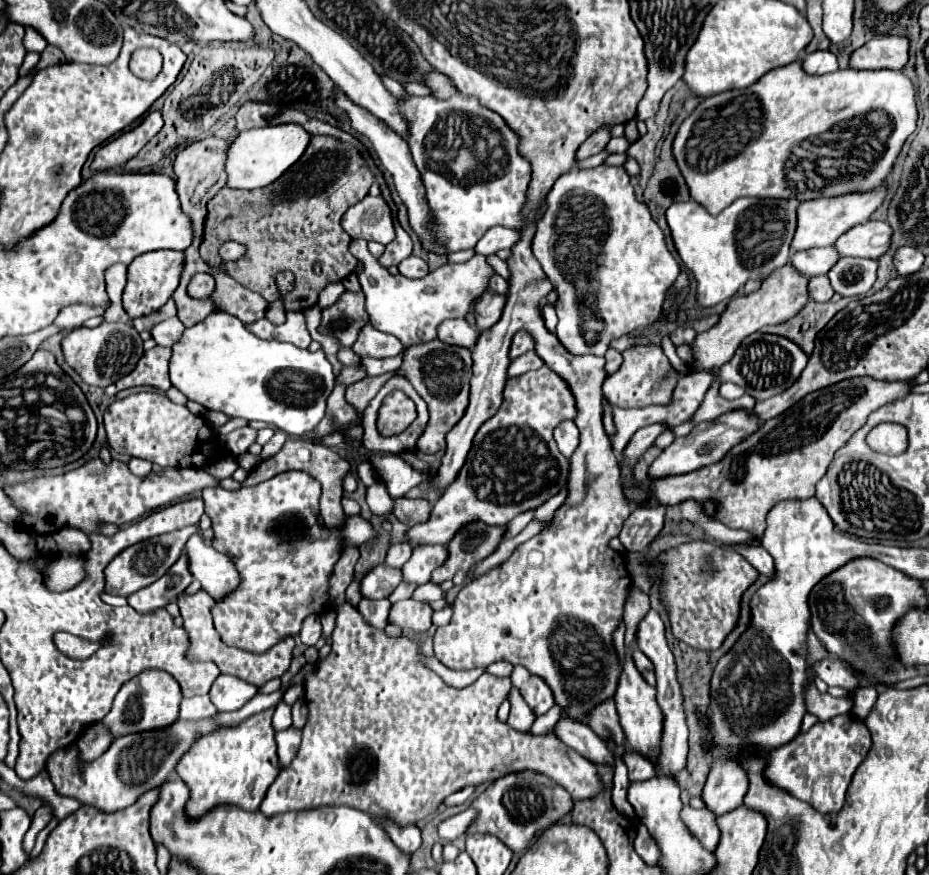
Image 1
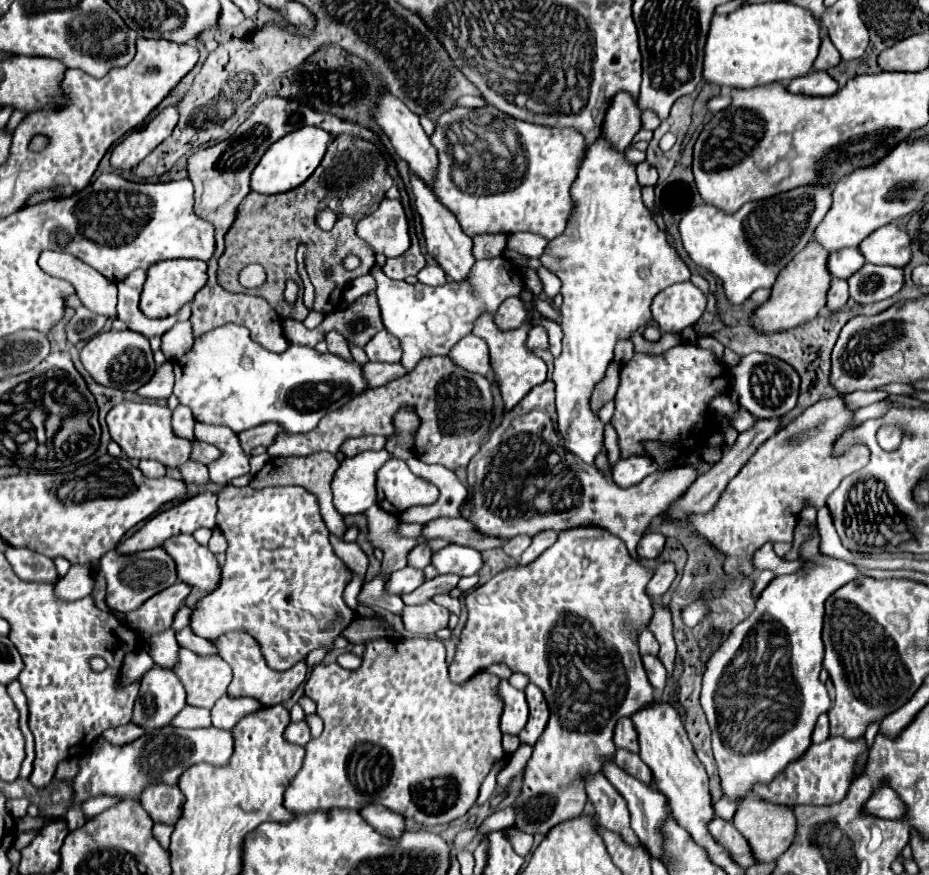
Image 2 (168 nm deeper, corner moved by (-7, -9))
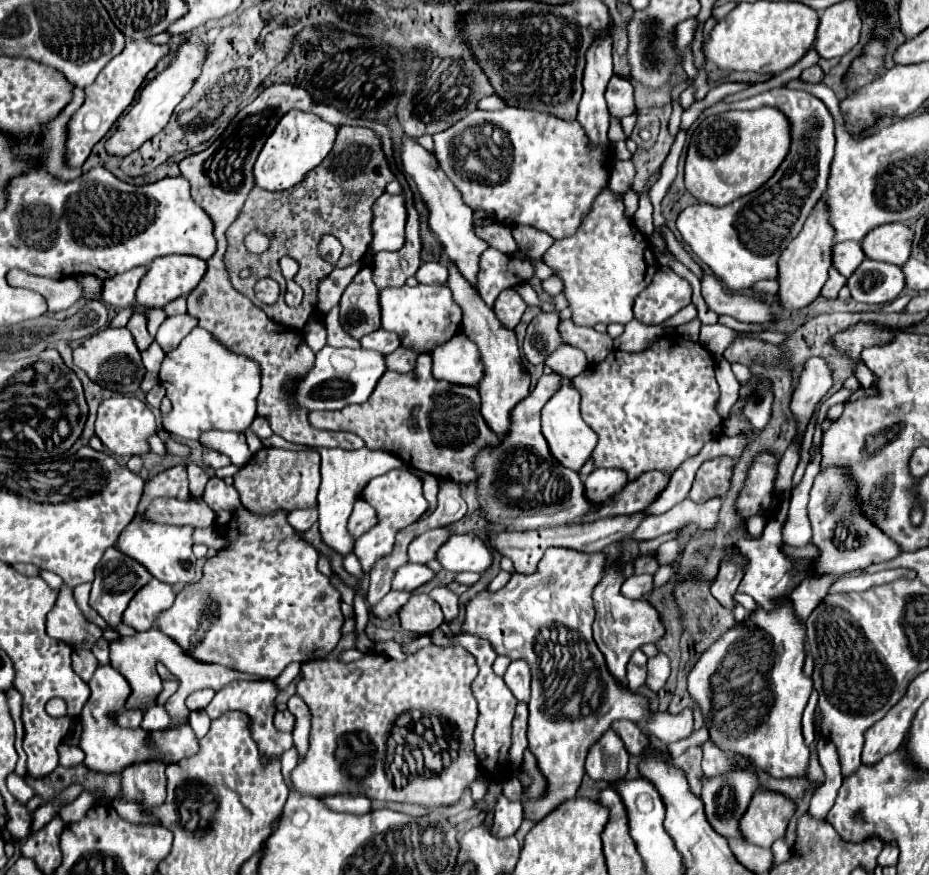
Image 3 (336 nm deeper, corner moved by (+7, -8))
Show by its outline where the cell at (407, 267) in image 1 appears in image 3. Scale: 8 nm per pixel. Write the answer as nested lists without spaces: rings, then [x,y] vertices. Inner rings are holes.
[[[422,262],[416,272],[416,280],[420,284],[446,284],[446,278],[448,270],[440,262]]]

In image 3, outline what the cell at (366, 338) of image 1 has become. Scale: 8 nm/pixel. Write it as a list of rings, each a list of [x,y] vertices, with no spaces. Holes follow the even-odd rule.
[[[380,328],[380,330],[366,334],[360,340],[360,346],[366,348],[366,350],[376,350],[380,354],[390,354],[400,346],[400,338],[398,338],[398,334],[390,334],[388,330]]]

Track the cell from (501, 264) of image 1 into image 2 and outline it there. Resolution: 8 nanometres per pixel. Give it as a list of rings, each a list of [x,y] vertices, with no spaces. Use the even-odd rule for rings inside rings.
[[[533,294],[533,302],[535,303],[536,310],[544,317],[560,323],[560,313],[554,309],[549,301],[540,300]]]

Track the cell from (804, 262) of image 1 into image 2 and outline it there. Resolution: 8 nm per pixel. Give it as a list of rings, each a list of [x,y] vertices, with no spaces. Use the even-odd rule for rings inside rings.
[[[850,247],[850,249],[840,249],[840,251],[834,251],[830,255],[830,261],[828,261],[828,269],[834,277],[840,277],[840,279],[848,279],[852,277],[860,267],[864,267],[866,259],[864,255],[860,253],[858,247]]]

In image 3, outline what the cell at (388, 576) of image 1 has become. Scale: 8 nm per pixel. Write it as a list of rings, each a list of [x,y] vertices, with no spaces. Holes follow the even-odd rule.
[[[404,564],[394,572],[392,590],[416,590],[418,586],[430,582],[434,572],[424,564]]]

